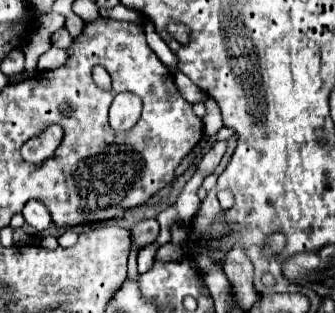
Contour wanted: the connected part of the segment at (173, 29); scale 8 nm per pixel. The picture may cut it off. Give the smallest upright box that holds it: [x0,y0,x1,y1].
[168,22,189,45]

